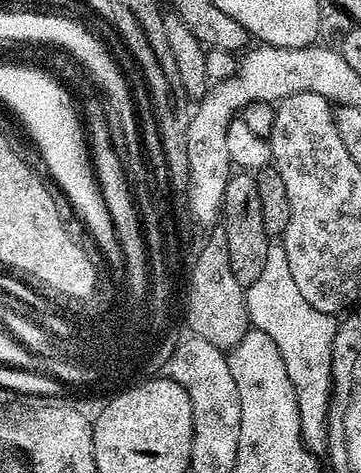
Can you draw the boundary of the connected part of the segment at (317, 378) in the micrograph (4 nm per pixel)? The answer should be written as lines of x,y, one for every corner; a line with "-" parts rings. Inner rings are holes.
269,243
266,250
266,266
262,274
247,285
245,294
248,318
253,329
272,338
285,362
286,373
297,394
301,412
301,436
305,446
320,454
328,446
328,417
332,403
332,347
336,337
338,320
333,313
314,310
306,298
302,298
298,285
290,275
290,262
286,262
283,243

